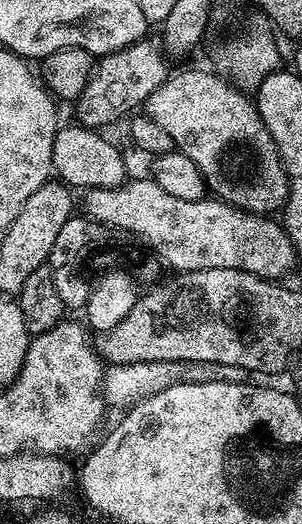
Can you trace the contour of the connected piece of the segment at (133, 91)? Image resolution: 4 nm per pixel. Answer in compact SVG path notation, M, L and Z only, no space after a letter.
M145 36L118 52L103 55L93 65L92 74L74 103L75 121L89 128L104 128L100 126L118 121L123 114L131 115L137 108L143 107L148 97L168 79L170 67L167 60L161 43L157 39L155 42L152 36Z

